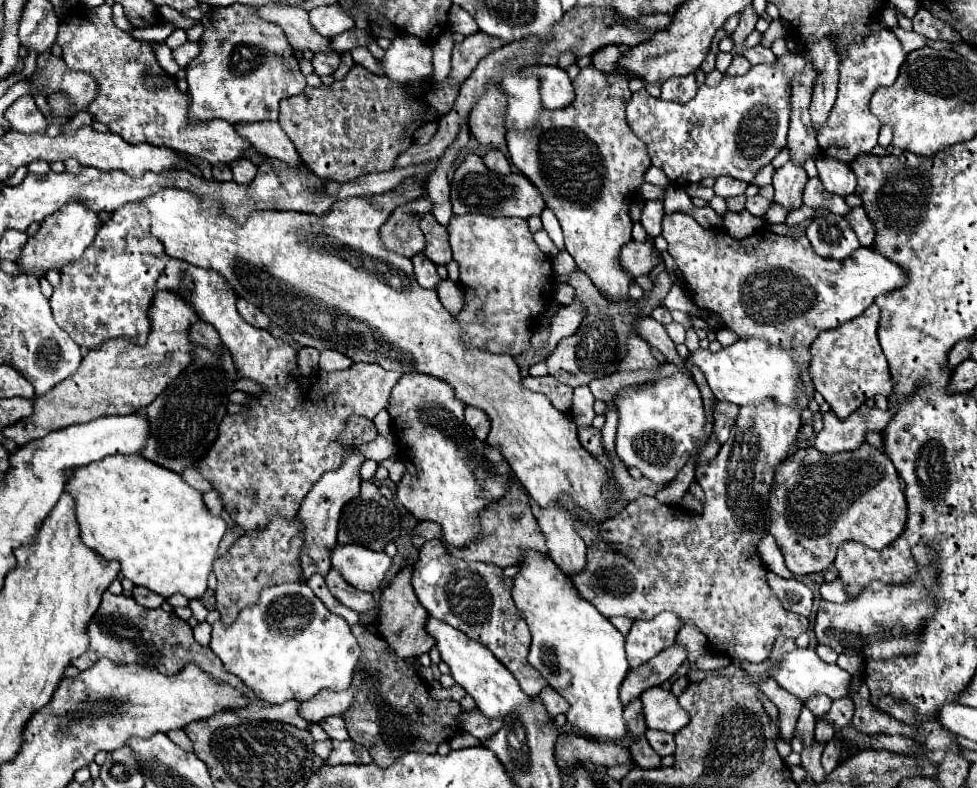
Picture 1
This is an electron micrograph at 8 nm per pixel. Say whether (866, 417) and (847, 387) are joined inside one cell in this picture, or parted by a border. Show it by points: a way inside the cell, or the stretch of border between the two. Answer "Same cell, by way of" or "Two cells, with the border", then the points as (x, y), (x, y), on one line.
Two cells, with the border (832, 410), (838, 418), (844, 419), (862, 406), (862, 404), (865, 404)

